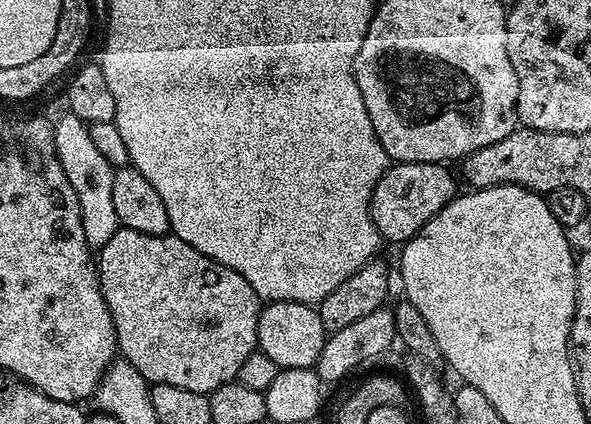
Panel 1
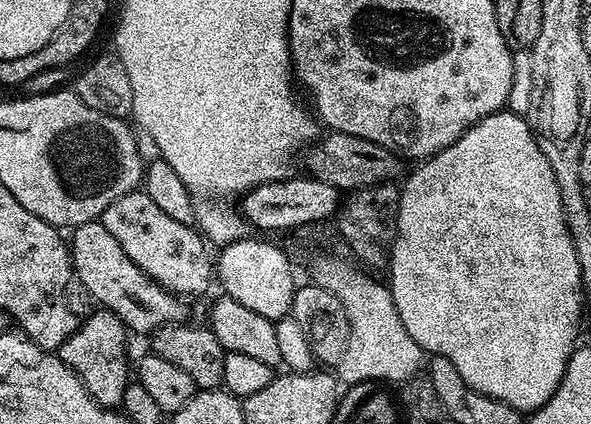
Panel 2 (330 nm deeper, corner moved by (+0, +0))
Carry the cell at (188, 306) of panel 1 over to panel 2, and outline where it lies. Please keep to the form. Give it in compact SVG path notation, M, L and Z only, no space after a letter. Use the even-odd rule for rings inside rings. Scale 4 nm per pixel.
M91 220L71 229L70 255L75 279L97 300L101 309L117 312L133 333L151 334L169 323L176 312L177 297L155 284L141 268L130 262L130 254L118 246L118 238L100 220Z

